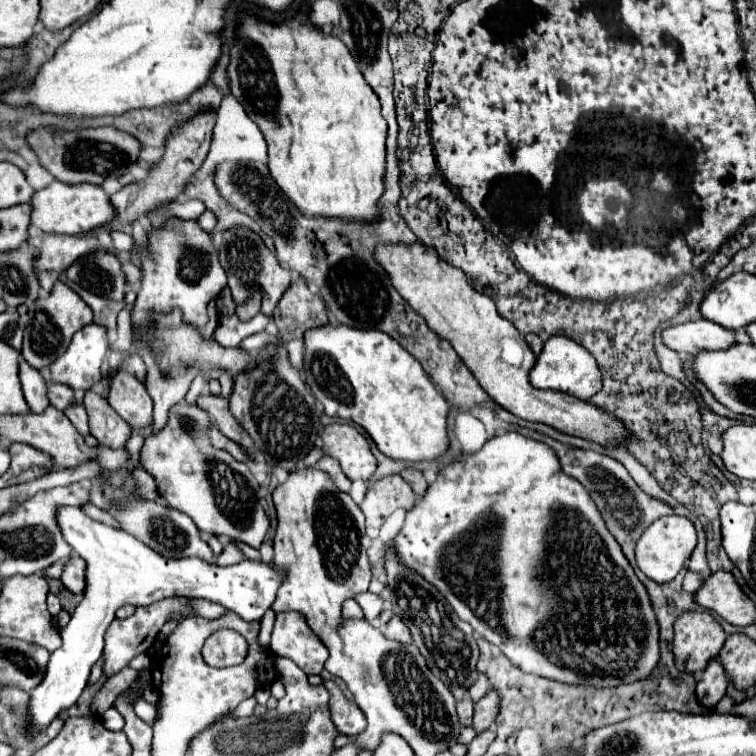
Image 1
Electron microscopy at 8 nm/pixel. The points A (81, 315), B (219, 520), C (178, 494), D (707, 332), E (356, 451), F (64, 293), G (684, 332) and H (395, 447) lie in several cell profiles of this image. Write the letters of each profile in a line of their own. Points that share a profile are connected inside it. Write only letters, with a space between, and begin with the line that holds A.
A F
B C
D G
E
H

